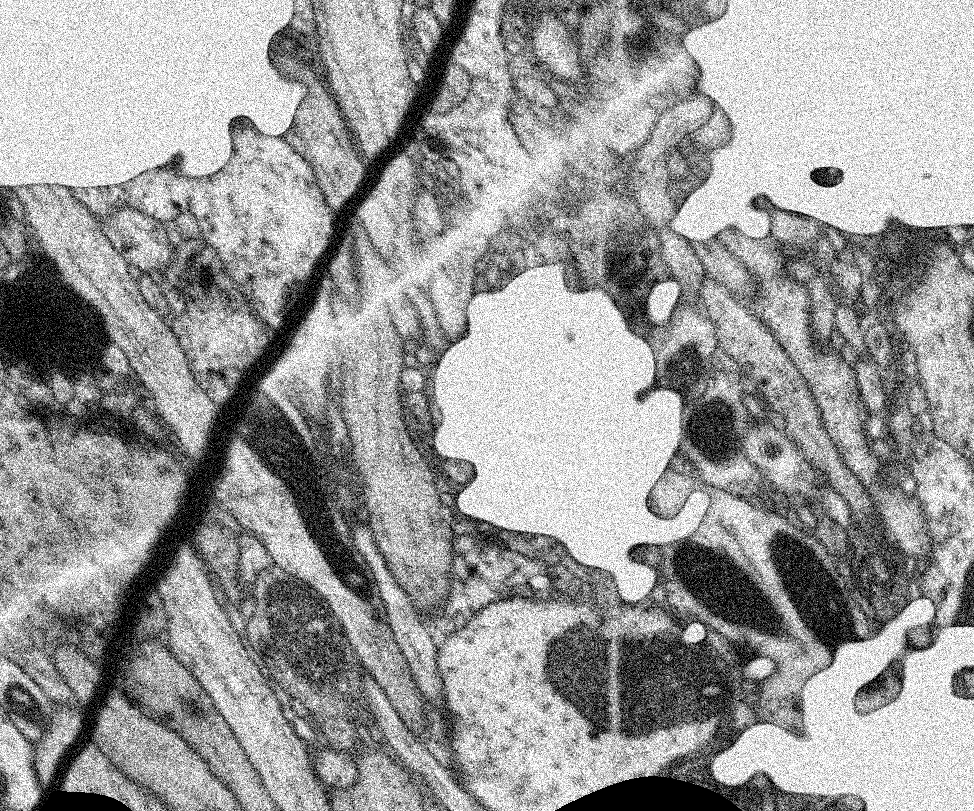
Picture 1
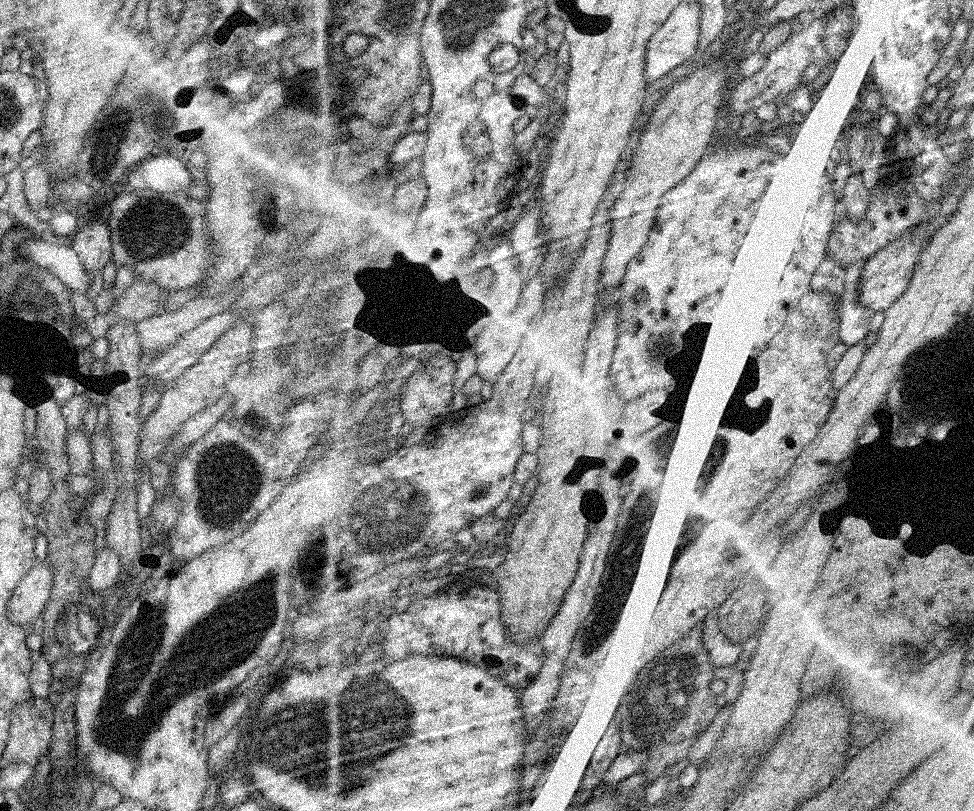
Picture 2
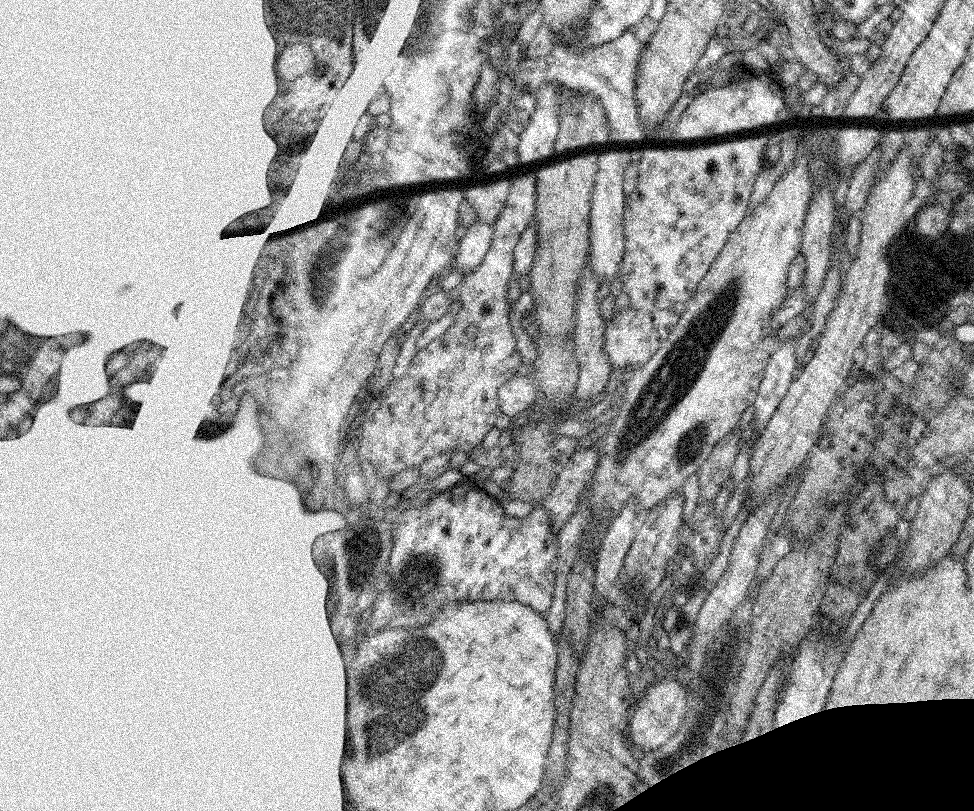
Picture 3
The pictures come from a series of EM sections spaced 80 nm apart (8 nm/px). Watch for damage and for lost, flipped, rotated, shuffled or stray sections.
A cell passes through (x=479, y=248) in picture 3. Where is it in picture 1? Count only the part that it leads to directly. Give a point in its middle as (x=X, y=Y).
(x=451, y=289)

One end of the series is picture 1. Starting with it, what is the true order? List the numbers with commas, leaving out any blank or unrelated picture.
1, 2, 3

